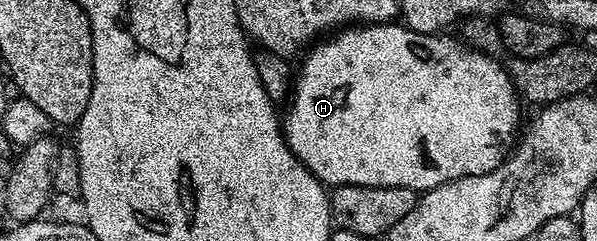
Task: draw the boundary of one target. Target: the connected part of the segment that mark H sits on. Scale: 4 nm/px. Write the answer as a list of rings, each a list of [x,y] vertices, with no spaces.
[[[403,23],[358,24],[345,27],[335,35],[313,44],[303,54],[304,62],[300,65],[300,74],[298,72],[295,74],[294,88],[286,105],[288,114],[283,114],[282,117],[282,128],[290,151],[318,178],[321,185],[325,187],[377,185],[427,191],[442,183],[450,183],[454,179],[462,179],[470,175],[486,175],[498,168],[505,157],[512,152],[522,129],[522,124],[520,125],[522,98],[516,91],[515,83],[512,82],[511,72],[505,66],[503,69],[496,62],[495,56],[481,53],[480,50],[469,47],[463,40],[455,41],[452,37],[444,36],[448,35],[419,33]]]

